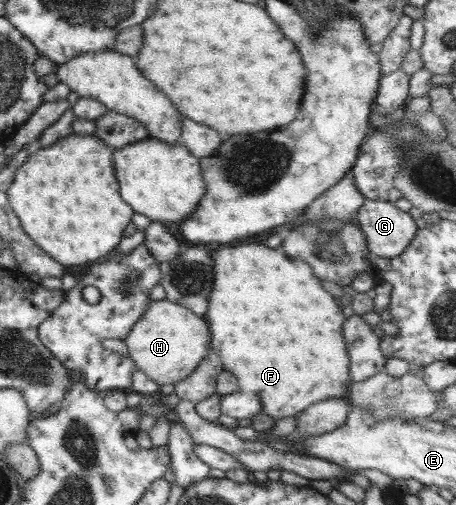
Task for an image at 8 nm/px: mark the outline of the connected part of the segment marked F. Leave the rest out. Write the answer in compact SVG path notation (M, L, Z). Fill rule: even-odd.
M250 243L250 245L216 245L216 249L212 251L212 259L214 259L214 287L210 293L208 313L205 313L204 319L210 333L212 333L211 345L216 354L222 357L224 369L236 377L239 391L256 393L263 404L263 413L270 415L274 420L296 417L304 409L326 399L348 397L347 389L351 381L350 371L348 371L350 359L348 359L349 355L346 353L346 344L342 335L346 317L343 314L340 301L322 287L321 279L313 272L313 269L301 259L290 257L279 249L266 247L266 245L256 245L256 243Z

